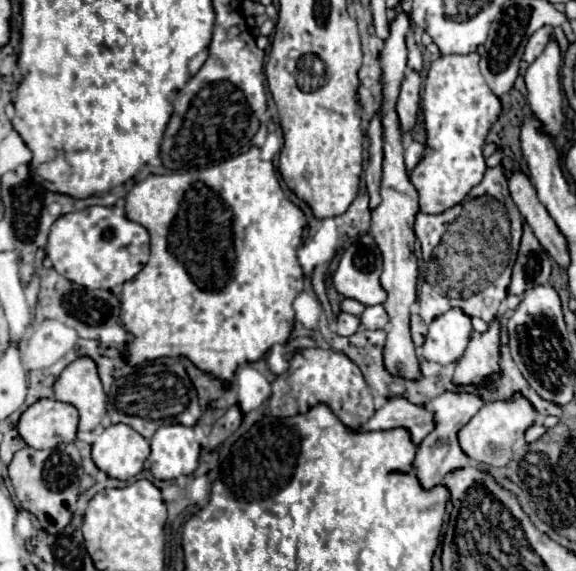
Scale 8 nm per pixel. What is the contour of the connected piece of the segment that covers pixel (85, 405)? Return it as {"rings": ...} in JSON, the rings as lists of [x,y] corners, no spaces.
{"rings":[[[79,357],[69,363],[55,381],[55,399],[77,407],[81,417],[79,431],[95,429],[105,415],[107,401],[97,363],[91,357]]]}

